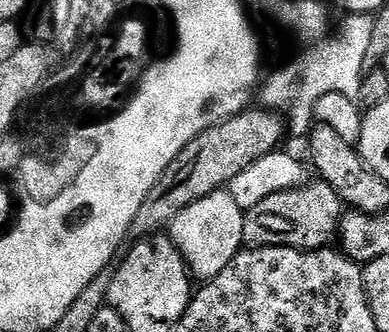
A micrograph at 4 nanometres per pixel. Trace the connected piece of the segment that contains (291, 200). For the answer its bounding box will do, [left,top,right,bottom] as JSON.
[244,179,346,251]

